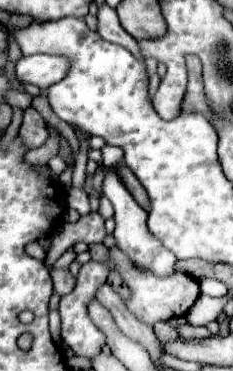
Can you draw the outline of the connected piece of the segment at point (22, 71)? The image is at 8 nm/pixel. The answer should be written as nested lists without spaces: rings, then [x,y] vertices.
[[[30,55],[22,57],[16,63],[16,77],[18,81],[26,81],[46,89],[66,77],[70,69],[70,61],[58,55]]]

